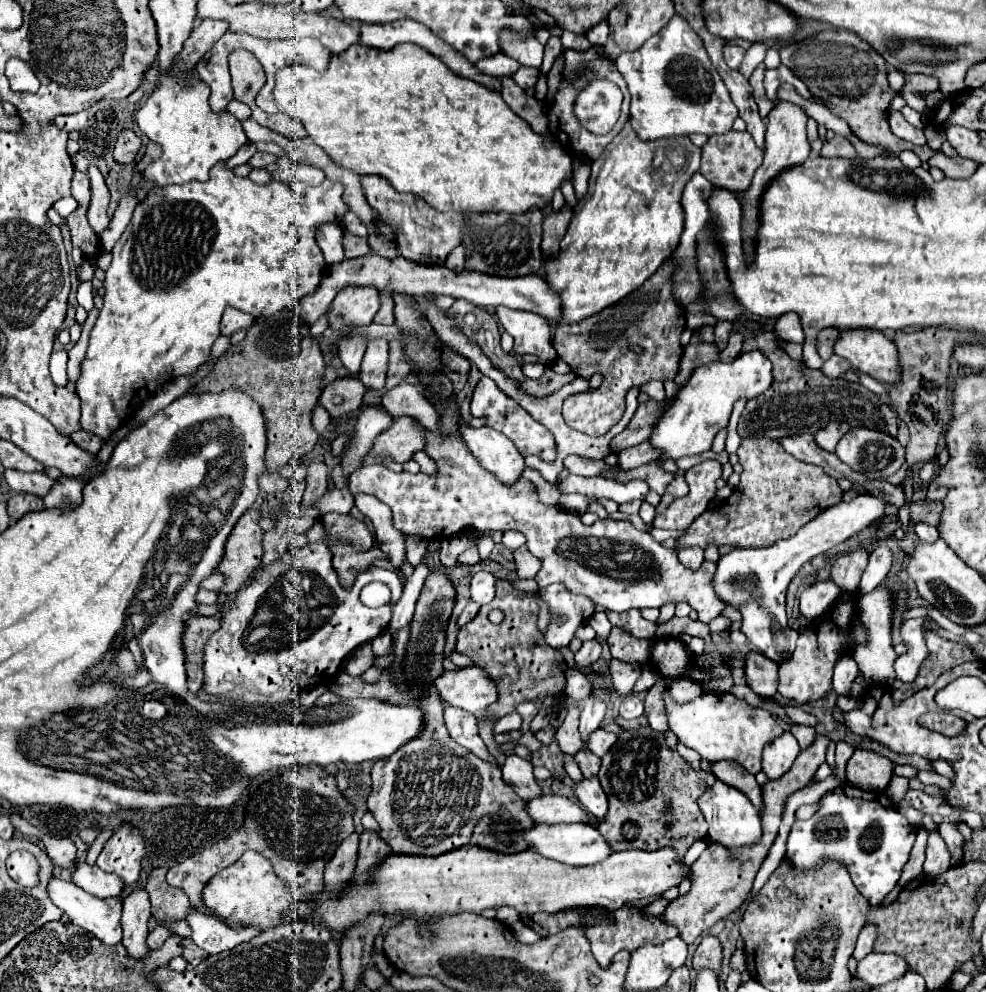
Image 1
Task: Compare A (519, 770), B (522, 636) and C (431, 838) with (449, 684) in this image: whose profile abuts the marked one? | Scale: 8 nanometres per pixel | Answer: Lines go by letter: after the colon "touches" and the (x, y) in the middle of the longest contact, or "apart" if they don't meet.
A: apart
B: touches (491, 680)
C: touches (438, 692)

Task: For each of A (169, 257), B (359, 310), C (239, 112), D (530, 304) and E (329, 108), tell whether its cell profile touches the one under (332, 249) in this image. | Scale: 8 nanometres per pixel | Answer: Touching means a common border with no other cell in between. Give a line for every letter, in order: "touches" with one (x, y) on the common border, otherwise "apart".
A: touches (317, 241)
B: apart
C: apart
D: touches (336, 262)
E: apart

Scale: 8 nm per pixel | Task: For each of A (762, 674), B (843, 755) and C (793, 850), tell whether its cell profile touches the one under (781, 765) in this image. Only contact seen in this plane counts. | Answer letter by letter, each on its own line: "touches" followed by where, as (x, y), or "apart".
A: apart
B: apart
C: apart

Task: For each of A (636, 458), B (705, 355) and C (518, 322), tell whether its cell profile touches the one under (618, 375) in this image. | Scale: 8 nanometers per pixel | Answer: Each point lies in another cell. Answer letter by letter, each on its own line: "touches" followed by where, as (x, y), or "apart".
A: apart
B: touches (679, 362)
C: touches (552, 343)

